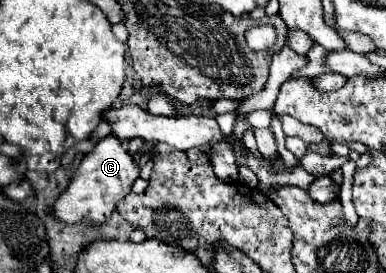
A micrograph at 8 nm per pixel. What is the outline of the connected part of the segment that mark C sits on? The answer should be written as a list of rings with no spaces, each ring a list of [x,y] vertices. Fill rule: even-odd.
[[[109,134],[89,154],[85,154],[69,188],[61,192],[61,196],[53,204],[53,216],[69,224],[79,222],[81,218],[103,222],[113,214],[117,202],[131,192],[131,186],[137,178],[139,178],[139,166],[133,162],[131,154],[123,148],[121,140]]]

